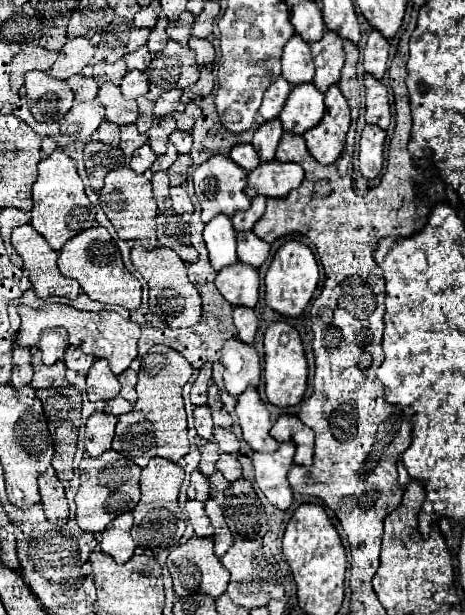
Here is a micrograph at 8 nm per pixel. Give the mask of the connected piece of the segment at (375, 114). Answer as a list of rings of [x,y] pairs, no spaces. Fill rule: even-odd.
[[[371,74],[365,76],[365,88],[367,88],[367,110],[365,120],[369,124],[377,124],[383,130],[387,130],[391,122],[391,110],[389,110],[389,92],[387,86],[381,80],[375,80]]]

